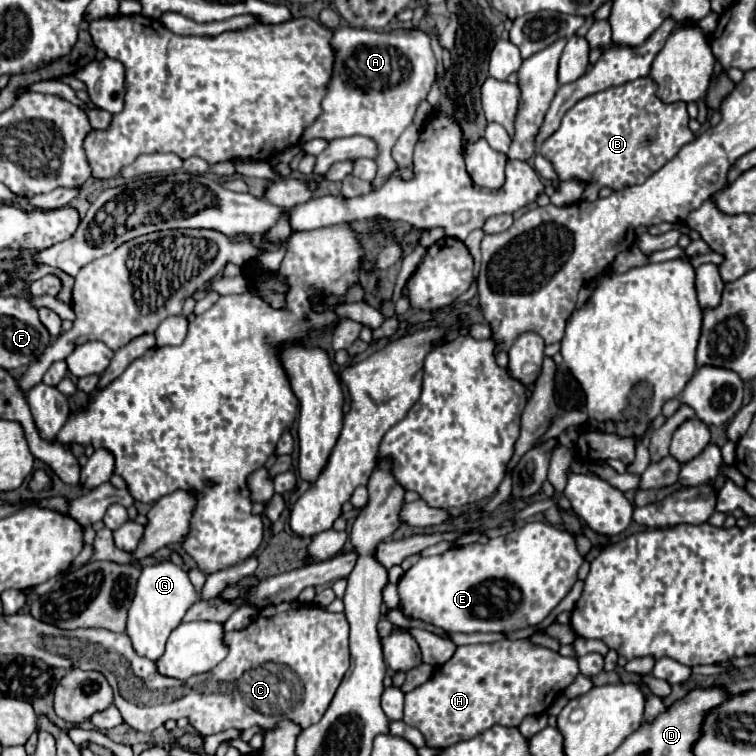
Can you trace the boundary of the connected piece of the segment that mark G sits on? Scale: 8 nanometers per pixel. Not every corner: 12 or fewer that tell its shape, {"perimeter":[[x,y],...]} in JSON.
{"perimeter":[[170,560],[144,564],[126,634],[158,660],[198,594]]}

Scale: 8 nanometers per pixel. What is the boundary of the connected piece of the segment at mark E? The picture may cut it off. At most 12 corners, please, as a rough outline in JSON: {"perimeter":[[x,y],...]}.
{"perimeter":[[530,522],[422,556],[402,612],[446,632],[540,624],[578,580],[574,538]]}

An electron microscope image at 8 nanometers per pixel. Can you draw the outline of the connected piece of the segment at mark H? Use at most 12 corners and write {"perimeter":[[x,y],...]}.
{"perimeter":[[524,640],[458,646],[406,694],[432,748],[544,714],[580,674]]}

